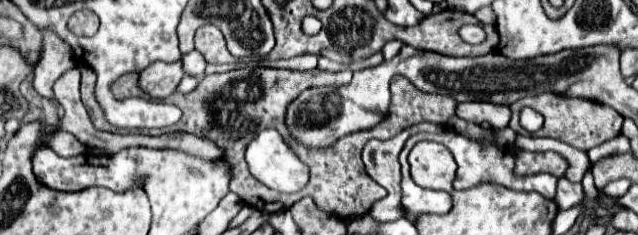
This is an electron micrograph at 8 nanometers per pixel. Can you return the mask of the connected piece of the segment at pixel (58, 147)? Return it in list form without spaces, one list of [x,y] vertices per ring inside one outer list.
[[[55,132],[53,138],[49,138],[49,144],[51,148],[57,152],[57,154],[67,154],[67,156],[77,156],[77,154],[83,154],[85,152],[85,146],[75,138],[71,136],[69,132]]]

